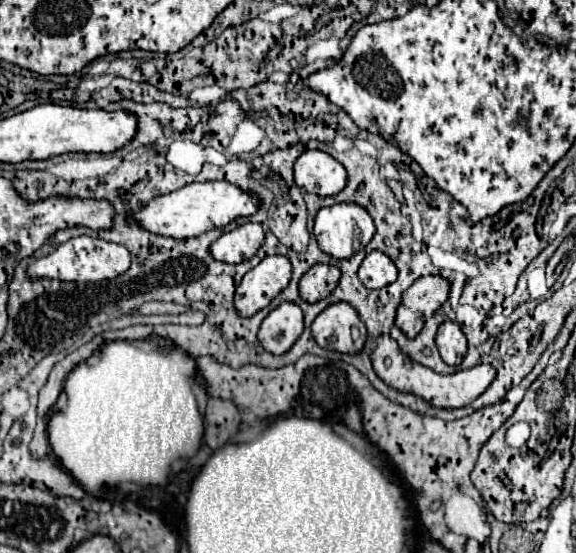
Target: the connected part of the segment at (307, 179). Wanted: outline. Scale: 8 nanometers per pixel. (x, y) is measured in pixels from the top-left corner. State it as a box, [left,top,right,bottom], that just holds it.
[295,150,347,196]

